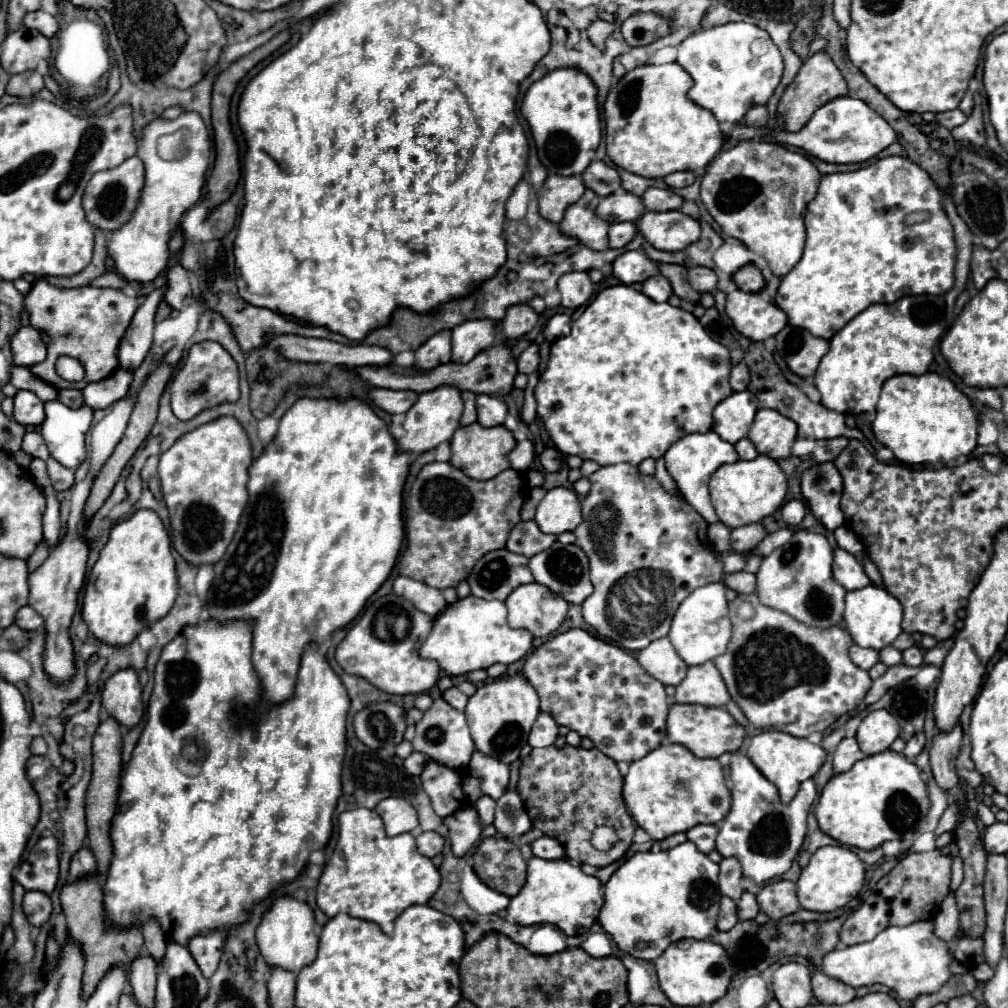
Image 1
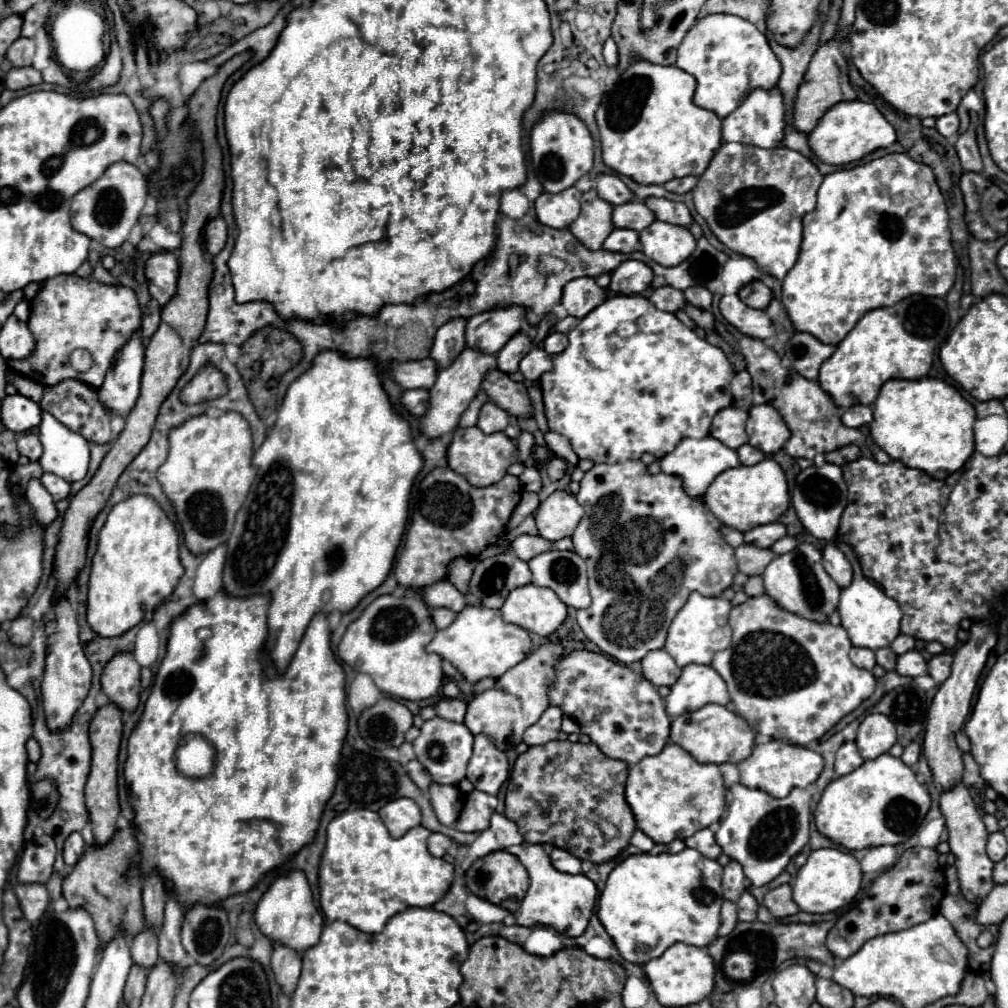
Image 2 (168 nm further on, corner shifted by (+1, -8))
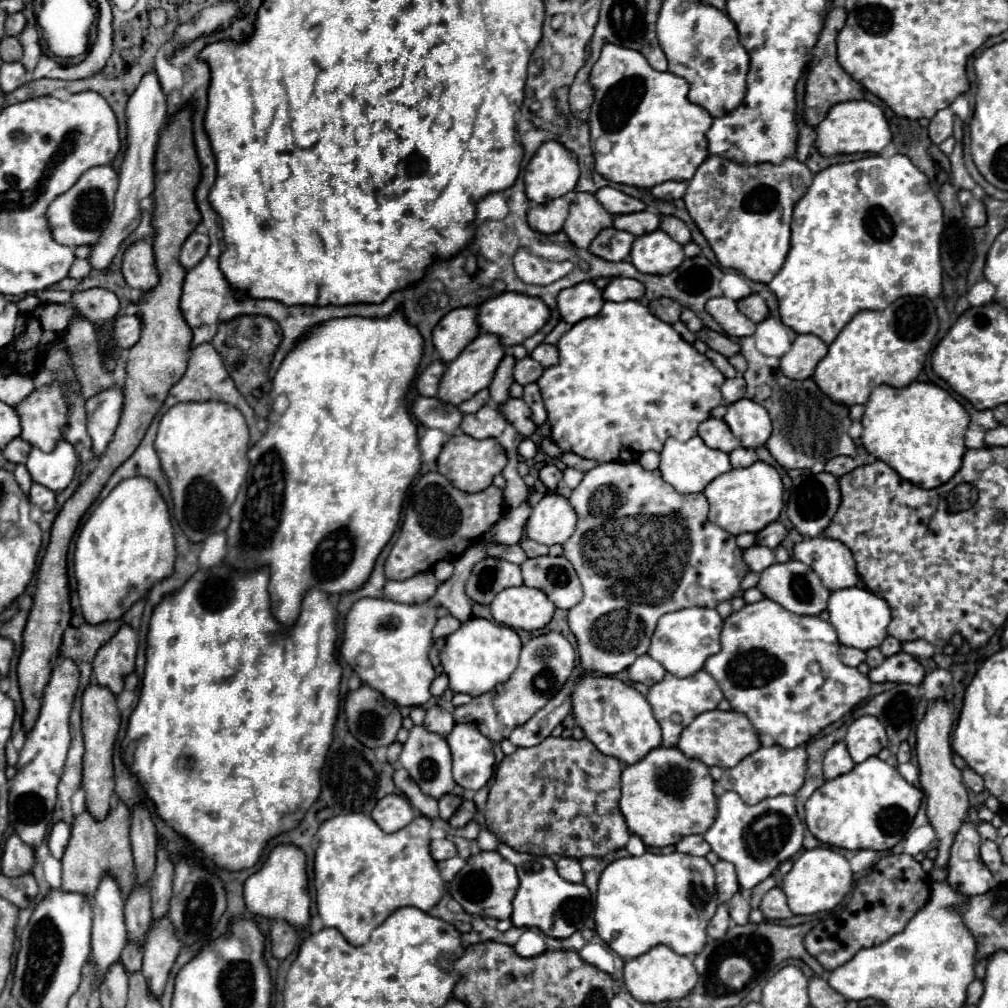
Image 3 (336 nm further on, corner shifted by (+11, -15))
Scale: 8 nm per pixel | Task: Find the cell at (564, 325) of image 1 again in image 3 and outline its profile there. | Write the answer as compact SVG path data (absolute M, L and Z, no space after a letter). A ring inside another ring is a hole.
M539 344L539 346L531 352L531 356L533 356L543 368L549 368L549 366L557 364L559 352L557 352L557 346L553 346L553 344Z

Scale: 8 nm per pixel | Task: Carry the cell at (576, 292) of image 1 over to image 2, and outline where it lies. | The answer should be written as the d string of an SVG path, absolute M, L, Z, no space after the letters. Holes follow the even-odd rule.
M579 277L563 287L561 305L567 309L569 315L581 319L589 311L599 307L605 301L605 297L605 289L601 289L593 277Z

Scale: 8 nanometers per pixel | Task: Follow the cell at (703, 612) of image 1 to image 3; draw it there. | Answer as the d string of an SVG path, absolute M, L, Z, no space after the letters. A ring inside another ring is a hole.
M683 608L669 612L659 618L657 630L651 638L651 648L649 656L663 664L663 668L677 678L687 678L699 672L705 664L705 660L721 650L719 636L721 636L721 616L717 610L711 608Z

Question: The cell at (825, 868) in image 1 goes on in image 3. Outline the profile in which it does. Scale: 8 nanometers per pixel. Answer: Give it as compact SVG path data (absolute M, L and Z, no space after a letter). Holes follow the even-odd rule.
M821 846L813 850L805 850L783 878L783 892L787 894L787 904L793 914L817 914L833 910L851 890L853 886L853 872L849 862L839 852Z

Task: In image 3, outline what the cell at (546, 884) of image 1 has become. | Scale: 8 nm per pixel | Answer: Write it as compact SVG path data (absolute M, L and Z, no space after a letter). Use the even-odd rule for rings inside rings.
M499 844L497 852L517 868L517 876L521 882L513 900L513 914L511 914L513 926L539 928L543 934L553 938L569 938L583 926L583 918L589 914L591 908L591 894L585 884L573 884L563 880L557 874L555 864L549 856L533 856L517 852L507 844Z

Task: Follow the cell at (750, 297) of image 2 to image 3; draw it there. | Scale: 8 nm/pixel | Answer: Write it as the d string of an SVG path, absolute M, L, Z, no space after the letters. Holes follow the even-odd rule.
M749 294L749 296L741 298L741 300L737 302L737 306L739 306L741 314L745 314L745 316L747 316L749 320L753 320L753 322L761 322L761 320L765 320L767 314L769 314L767 304L765 304L765 300L763 300L759 294Z

